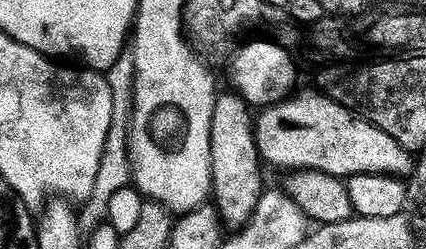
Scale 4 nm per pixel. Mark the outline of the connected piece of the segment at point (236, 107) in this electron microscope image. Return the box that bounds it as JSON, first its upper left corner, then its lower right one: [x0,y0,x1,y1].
[210,91,265,230]

